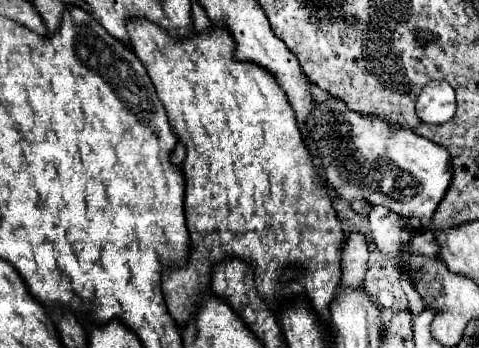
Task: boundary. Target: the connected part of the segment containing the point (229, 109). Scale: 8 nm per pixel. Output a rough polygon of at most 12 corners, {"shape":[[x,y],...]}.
{"shape":[[128,18],[186,146],[186,324],[238,256],[326,320],[344,232],[276,76],[224,24]]}

